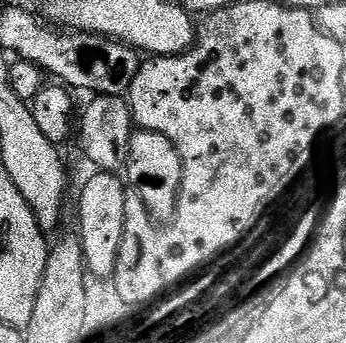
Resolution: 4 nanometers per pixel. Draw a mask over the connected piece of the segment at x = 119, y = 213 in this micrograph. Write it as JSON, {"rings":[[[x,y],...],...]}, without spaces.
{"rings":[[[96,172],[80,190],[80,243],[84,249],[87,273],[96,278],[111,279],[116,271],[118,248],[122,244],[122,220],[126,218],[126,182],[112,172]]]}

